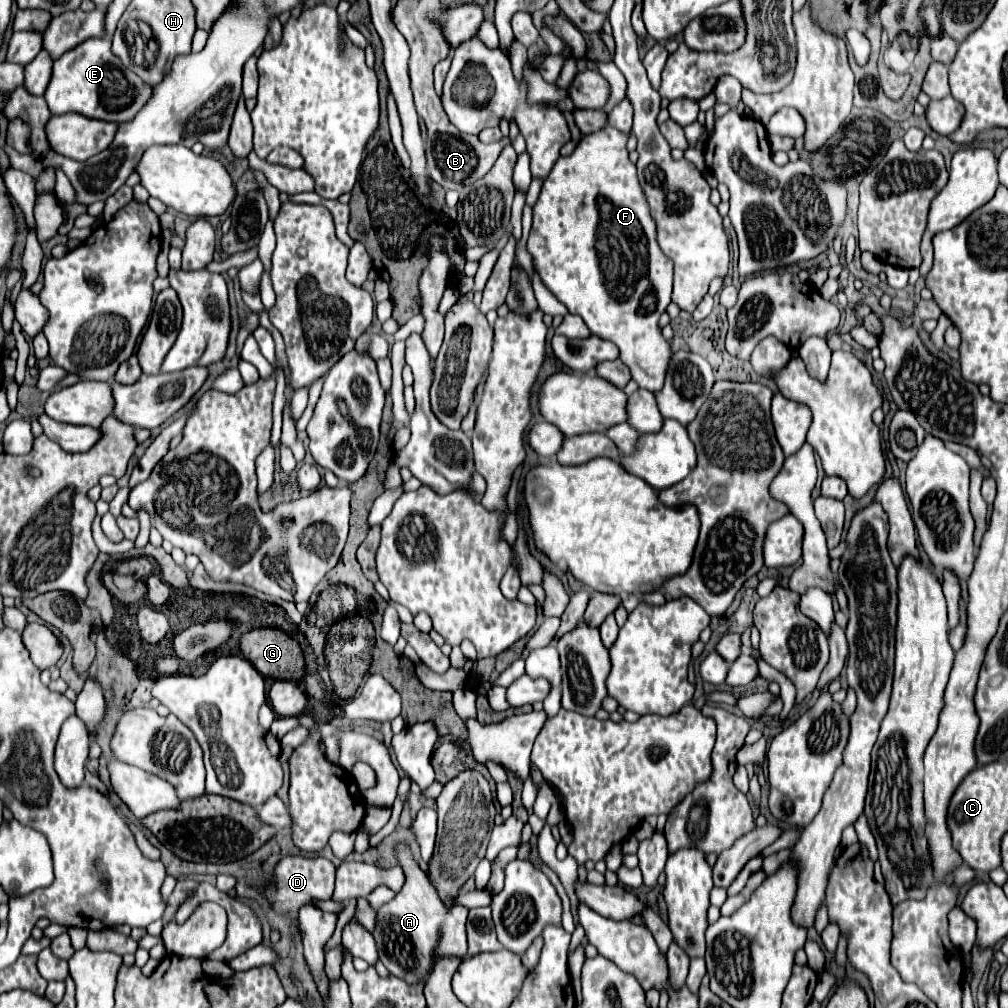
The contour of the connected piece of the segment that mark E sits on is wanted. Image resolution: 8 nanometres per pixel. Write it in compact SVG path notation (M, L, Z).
M89 38L53 62L53 74L45 90L45 100L51 114L79 112L83 116L121 124L131 120L131 116L143 108L143 102L149 100L151 92L153 88L139 84L139 78L119 64L119 58L111 52L111 40Z

